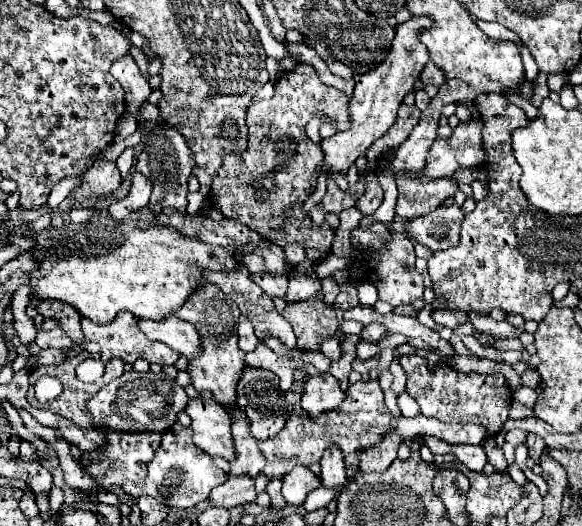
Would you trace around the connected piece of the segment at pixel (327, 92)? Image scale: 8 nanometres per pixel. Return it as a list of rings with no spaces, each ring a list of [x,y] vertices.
[[[299,64],[297,70],[283,74],[275,82],[271,100],[253,102],[247,110],[248,148],[243,154],[229,154],[213,176],[209,202],[225,218],[239,220],[255,228],[279,246],[301,244],[309,262],[319,262],[329,254],[335,228],[327,222],[315,224],[303,214],[303,204],[317,186],[317,168],[321,166],[321,146],[311,142],[305,126],[313,116],[325,114],[333,120],[349,120],[347,96],[325,86],[311,64]]]

